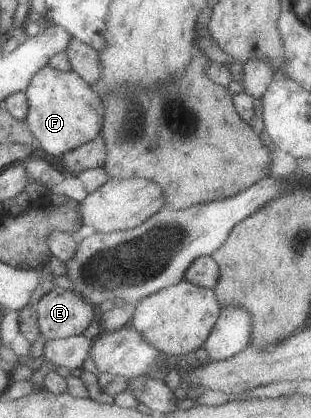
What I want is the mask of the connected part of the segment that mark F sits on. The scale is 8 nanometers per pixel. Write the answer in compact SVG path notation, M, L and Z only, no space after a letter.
M49 64L34 76L26 94L29 98L28 124L38 145L48 154L61 157L103 133L107 113L103 100L78 72L56 70Z

